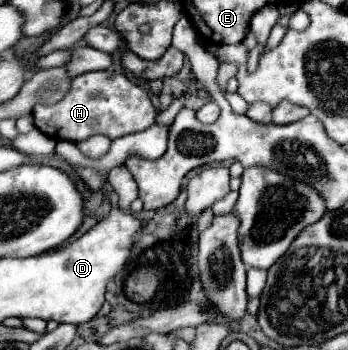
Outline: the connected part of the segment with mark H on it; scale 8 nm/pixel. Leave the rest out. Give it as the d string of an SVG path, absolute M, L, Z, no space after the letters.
M112 70L104 72L88 72L80 74L72 80L66 96L50 106L38 104L32 110L34 126L54 140L70 140L82 142L94 134L104 134L110 140L142 132L156 122L158 110L152 106L144 88L132 84L124 74L116 74Z

